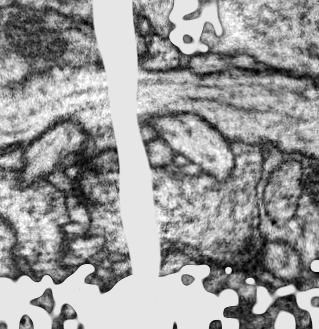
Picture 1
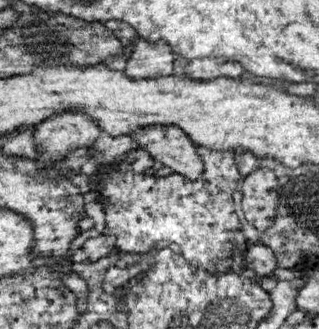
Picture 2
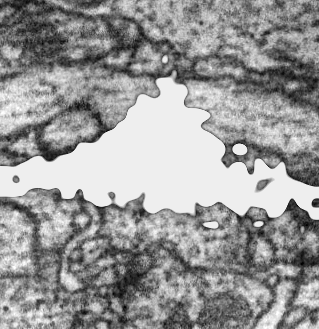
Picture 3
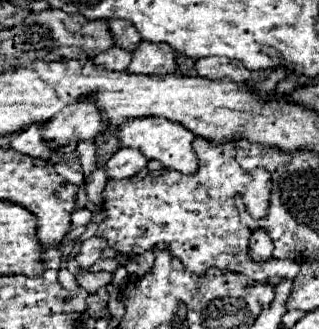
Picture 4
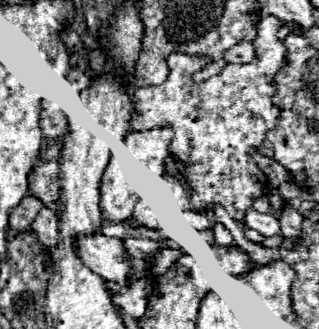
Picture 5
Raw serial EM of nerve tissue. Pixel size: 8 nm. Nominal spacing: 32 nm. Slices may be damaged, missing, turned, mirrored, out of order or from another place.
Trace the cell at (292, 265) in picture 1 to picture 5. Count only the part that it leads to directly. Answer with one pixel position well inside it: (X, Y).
(243, 52)

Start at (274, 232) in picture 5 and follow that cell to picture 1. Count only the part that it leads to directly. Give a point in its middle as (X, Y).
(84, 248)

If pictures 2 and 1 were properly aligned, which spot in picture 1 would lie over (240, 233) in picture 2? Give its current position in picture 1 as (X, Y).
(259, 227)

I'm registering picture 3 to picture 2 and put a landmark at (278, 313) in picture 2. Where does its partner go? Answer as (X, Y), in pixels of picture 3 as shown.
(279, 309)

